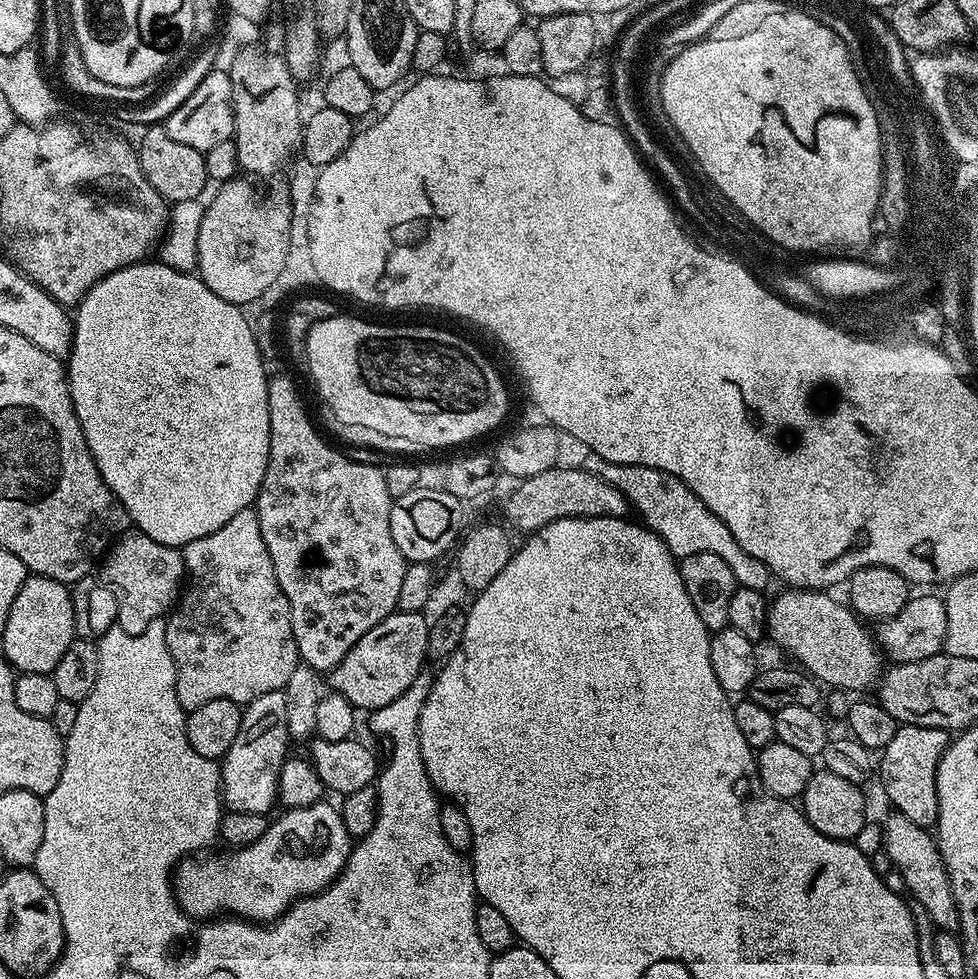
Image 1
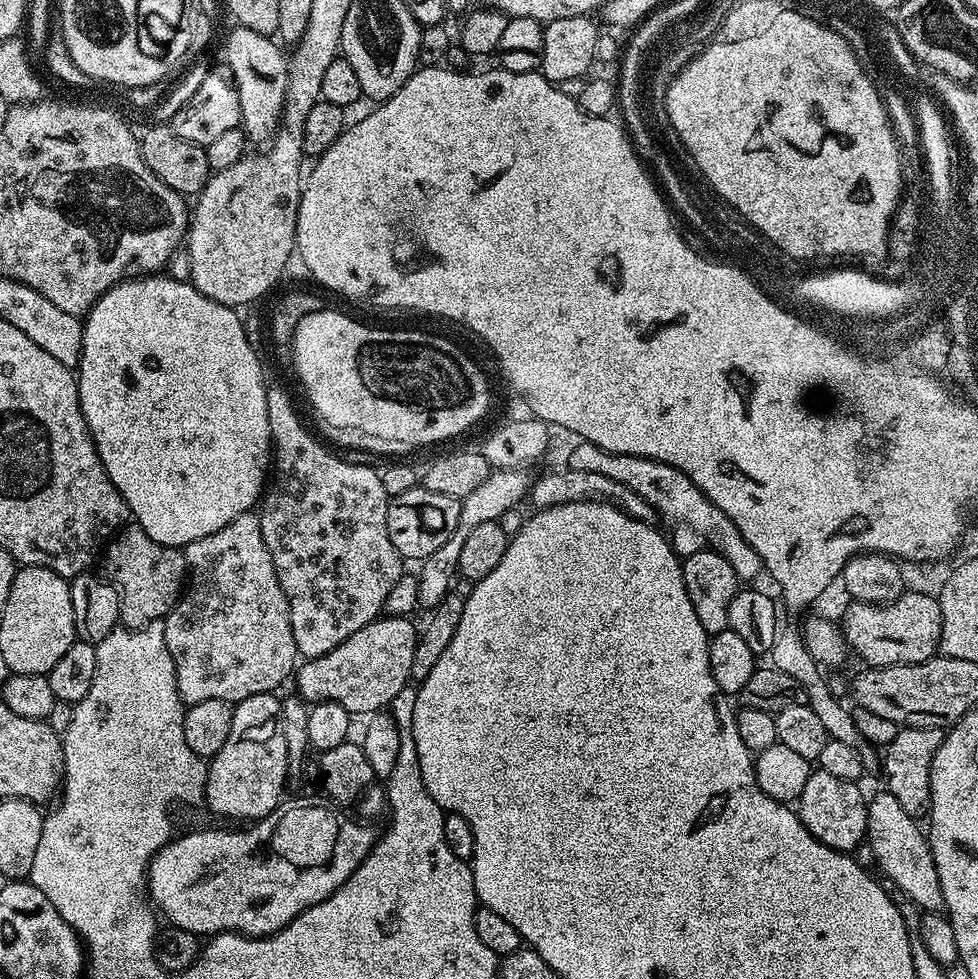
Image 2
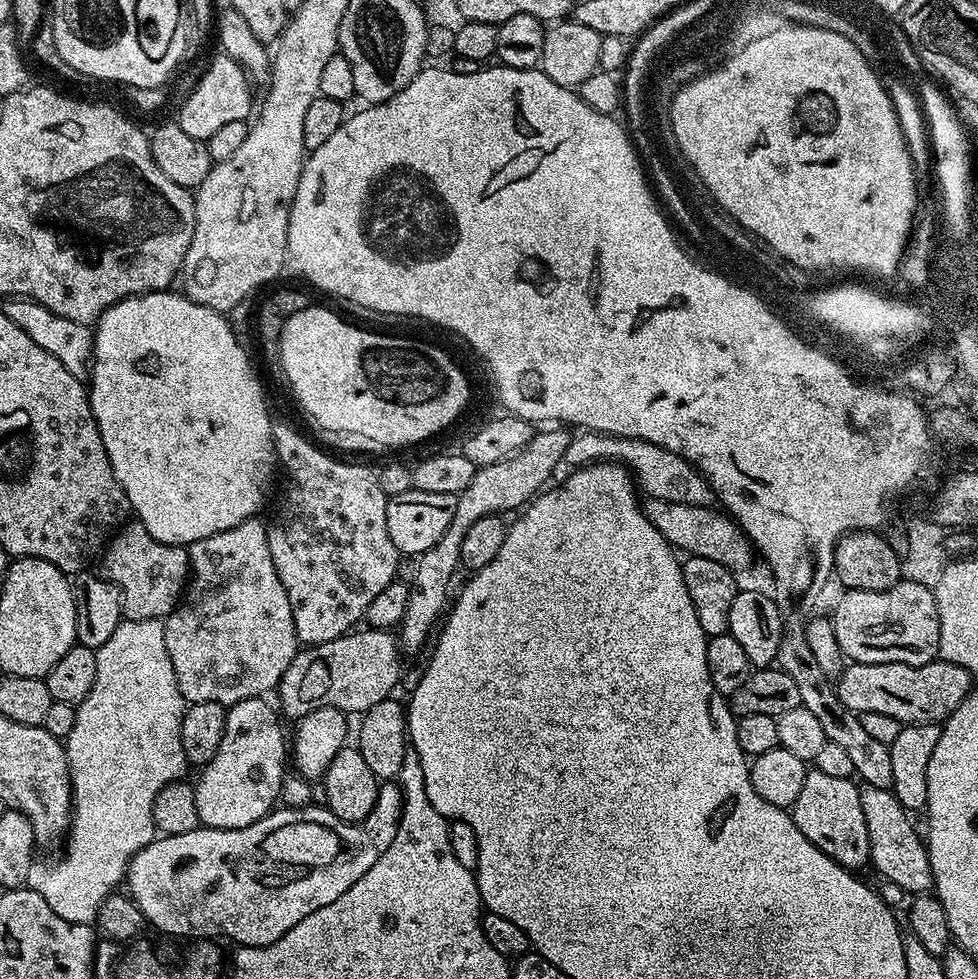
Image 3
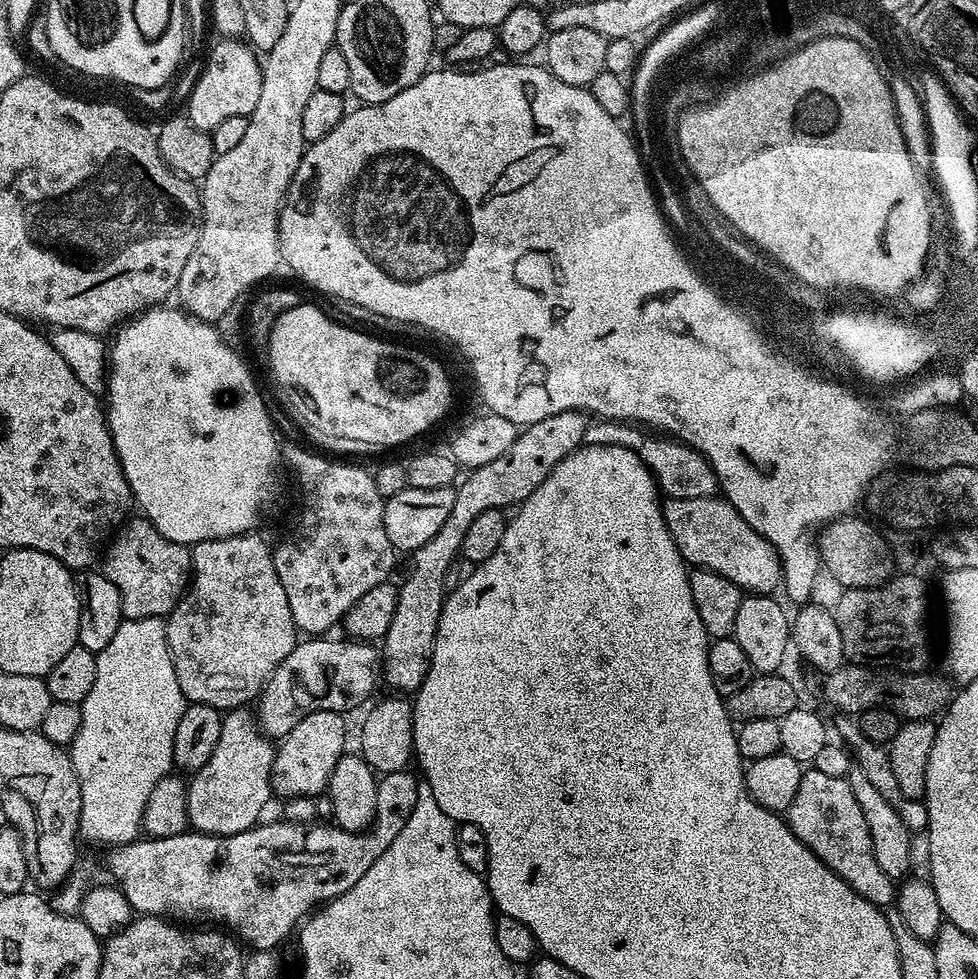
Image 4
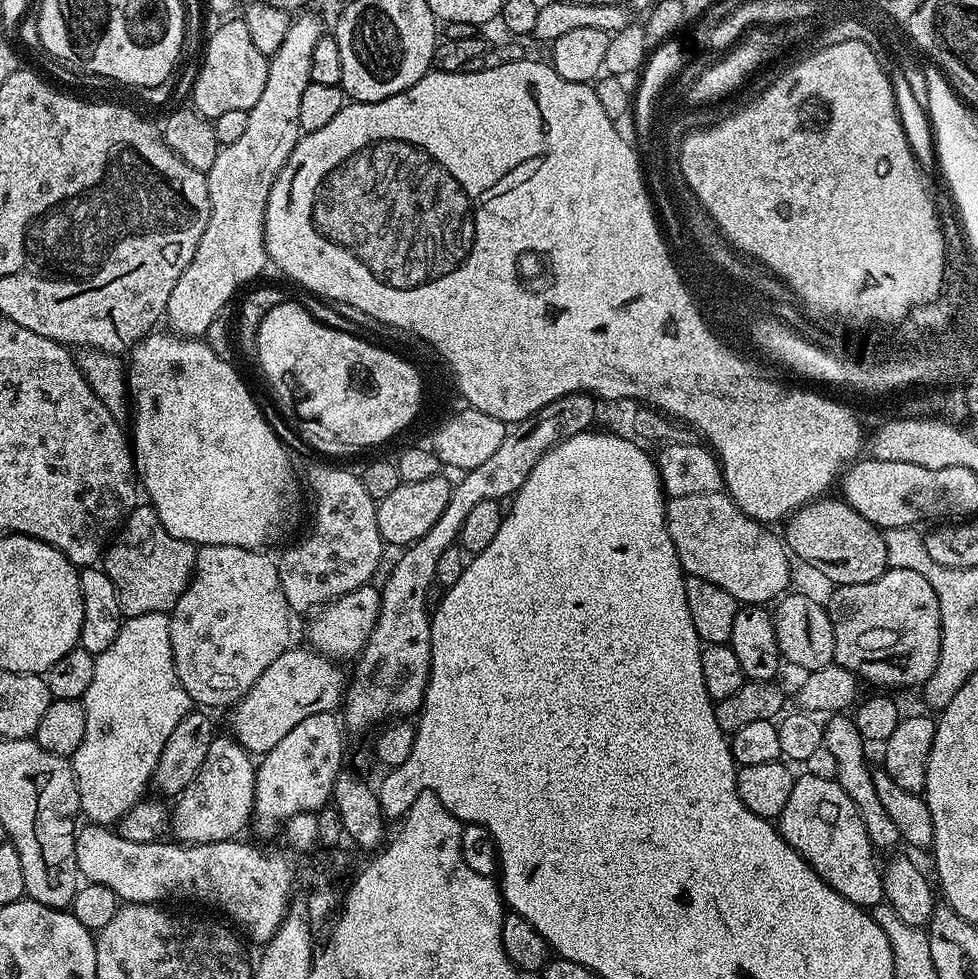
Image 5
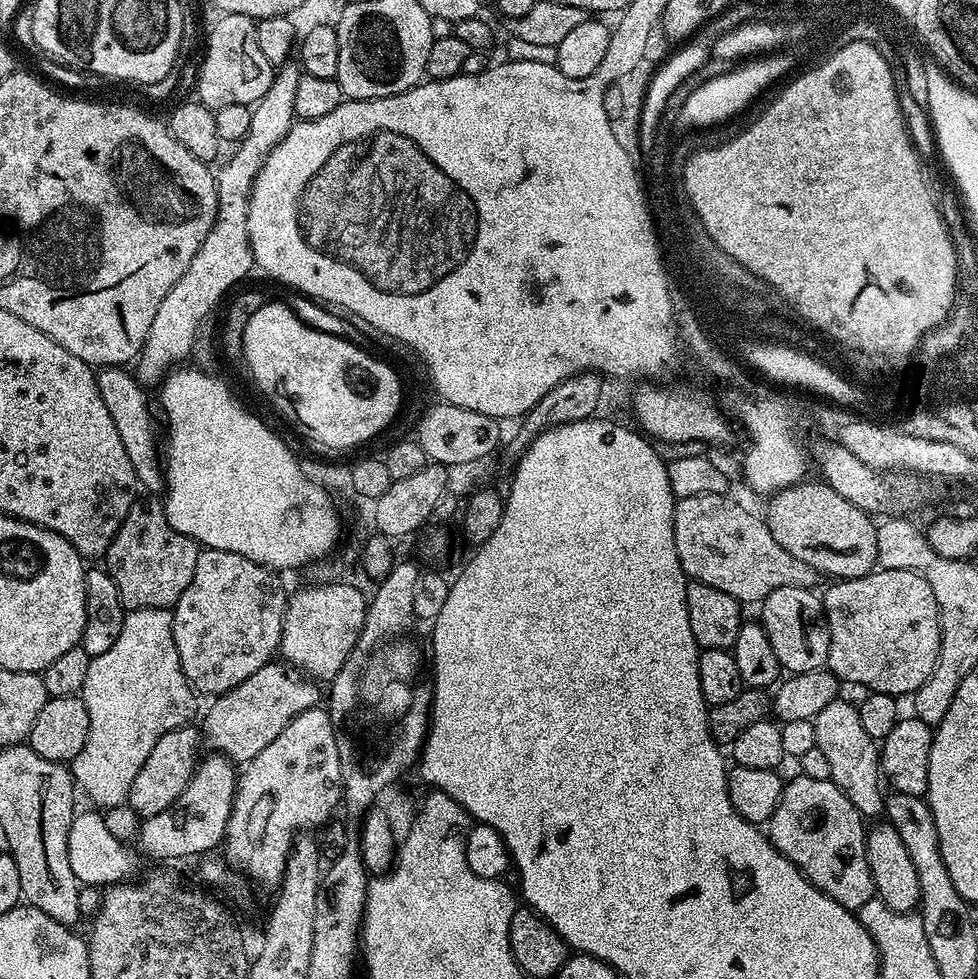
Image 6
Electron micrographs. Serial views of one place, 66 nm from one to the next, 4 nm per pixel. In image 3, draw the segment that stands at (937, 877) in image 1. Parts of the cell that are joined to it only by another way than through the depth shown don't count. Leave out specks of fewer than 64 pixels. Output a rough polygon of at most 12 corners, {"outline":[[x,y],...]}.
{"outline":[[864,784],[868,858],[901,893],[933,887],[925,841],[891,790]]}

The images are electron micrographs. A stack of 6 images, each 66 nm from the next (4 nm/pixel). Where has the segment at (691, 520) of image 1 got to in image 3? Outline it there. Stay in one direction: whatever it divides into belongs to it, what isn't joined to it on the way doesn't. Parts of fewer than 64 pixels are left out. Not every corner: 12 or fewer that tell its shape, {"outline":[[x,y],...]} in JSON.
{"outline":[[580,430],[563,463],[622,464],[645,497],[709,507],[692,463],[649,440]]}

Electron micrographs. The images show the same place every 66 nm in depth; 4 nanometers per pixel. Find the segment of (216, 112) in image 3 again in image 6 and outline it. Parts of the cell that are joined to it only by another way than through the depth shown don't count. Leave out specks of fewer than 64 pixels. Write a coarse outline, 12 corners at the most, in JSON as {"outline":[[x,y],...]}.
{"outline":[[221,15],[195,95],[213,110],[254,106],[274,68],[257,21]]}

